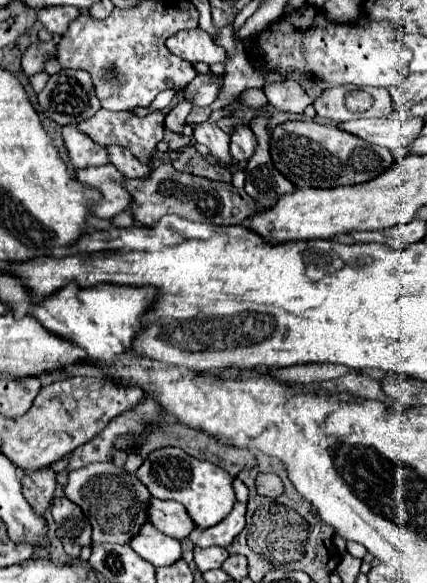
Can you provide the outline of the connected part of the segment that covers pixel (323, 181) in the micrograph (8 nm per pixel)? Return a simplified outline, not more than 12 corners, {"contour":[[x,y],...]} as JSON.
{"contour":[[332,125],[272,131],[274,167],[296,187],[366,183],[390,149]]}

